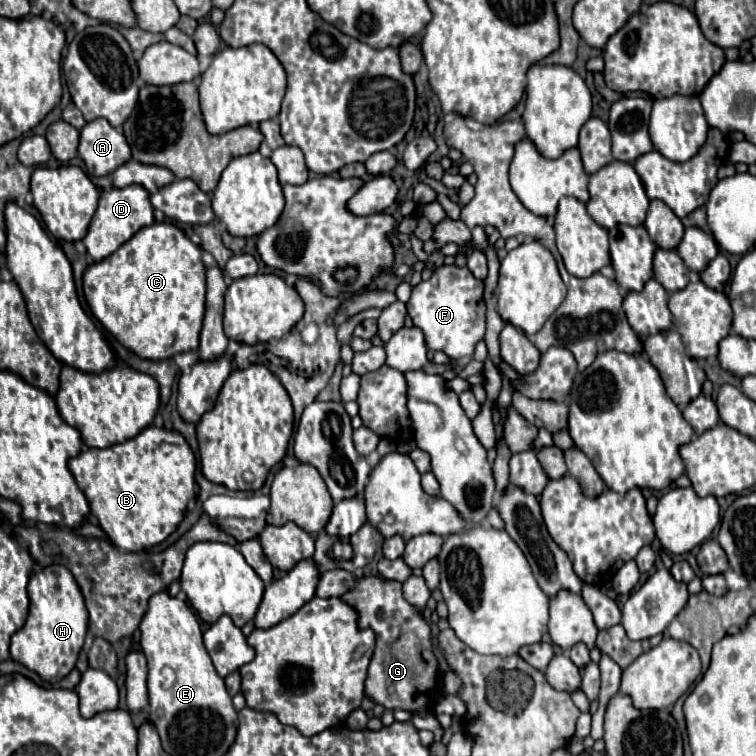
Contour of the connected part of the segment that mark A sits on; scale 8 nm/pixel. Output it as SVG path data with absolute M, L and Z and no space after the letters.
M94 119L80 129L78 155L84 159L90 175L110 175L130 159L130 145L122 131L104 119Z

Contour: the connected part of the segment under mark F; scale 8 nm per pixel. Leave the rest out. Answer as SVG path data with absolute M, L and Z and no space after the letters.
M442 265L434 271L428 281L420 281L406 303L408 315L414 325L424 331L426 345L432 351L442 351L450 359L472 357L476 343L486 333L486 303L484 303L484 281L472 277L466 267Z

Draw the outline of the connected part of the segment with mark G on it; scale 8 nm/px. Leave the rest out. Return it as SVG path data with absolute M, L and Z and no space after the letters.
M362 577L354 591L346 593L346 599L360 611L360 627L372 627L376 631L376 651L370 661L366 693L376 703L390 709L406 709L418 713L440 695L438 693L438 661L432 653L430 627L422 619L420 611L402 597L402 585L398 581L384 581L380 577Z

